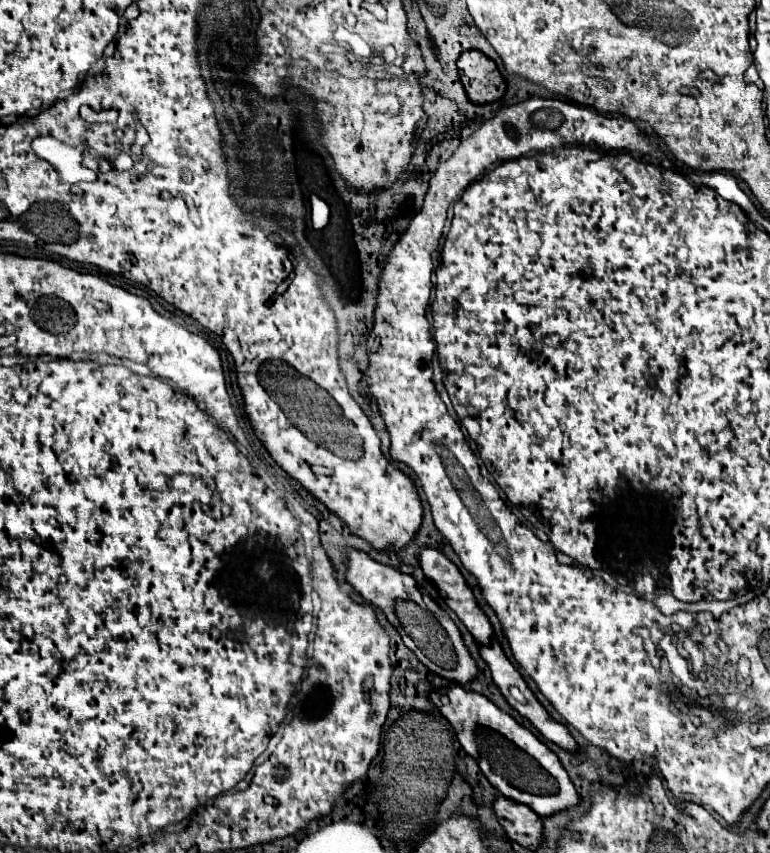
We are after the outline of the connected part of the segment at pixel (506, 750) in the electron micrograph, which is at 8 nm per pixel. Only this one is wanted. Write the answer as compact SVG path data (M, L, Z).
M450 684L444 692L450 706L442 706L438 710L452 724L464 752L478 762L484 776L502 796L530 806L542 818L554 816L556 812L572 808L580 802L580 794L576 792L568 772L562 768L558 756L528 728L518 724L510 714L502 712L482 694L466 692L458 684Z

